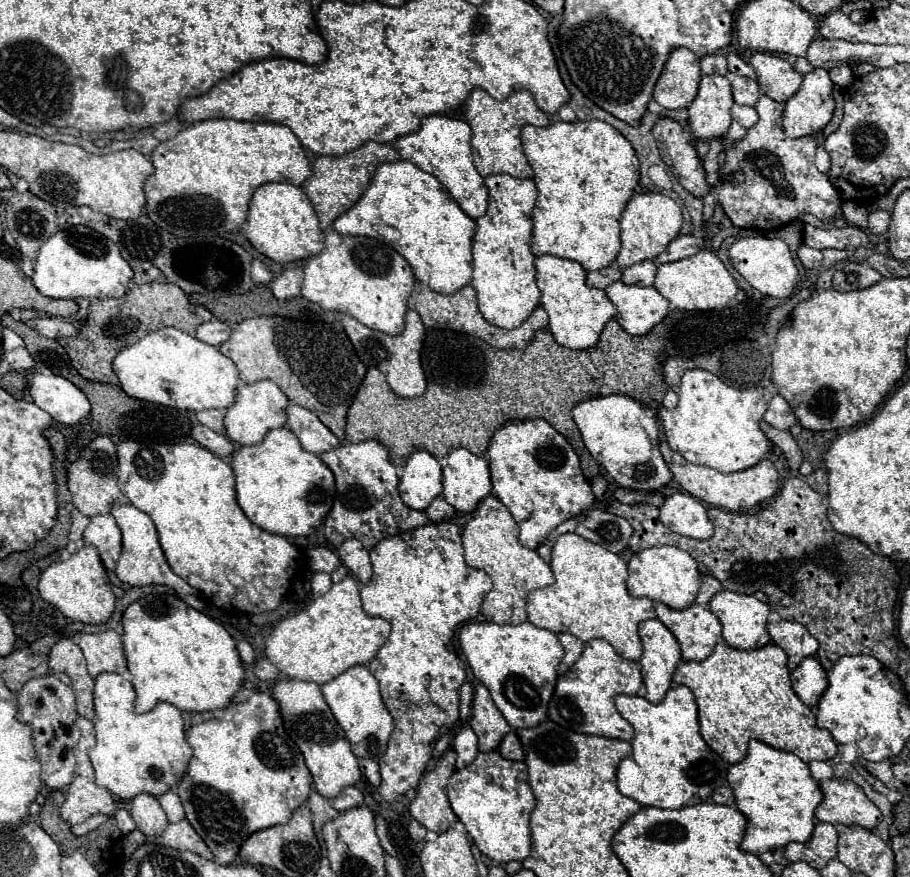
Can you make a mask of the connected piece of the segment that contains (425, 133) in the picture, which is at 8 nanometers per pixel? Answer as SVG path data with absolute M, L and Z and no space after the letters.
M441 114L427 116L421 120L419 132L401 136L393 142L393 148L401 154L403 160L413 162L421 170L433 174L455 198L455 202L461 206L461 210L471 216L473 220L481 218L487 212L487 202L489 202L489 192L479 176L479 172L473 166L471 158L471 128L463 120L447 118Z

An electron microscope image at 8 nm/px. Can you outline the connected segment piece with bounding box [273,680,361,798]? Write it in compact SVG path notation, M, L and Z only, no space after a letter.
M279 680L273 686L273 698L281 708L281 716L289 736L299 744L305 764L313 774L315 790L325 798L335 798L345 786L357 784L361 780L359 760L353 756L349 740L345 738L343 728L333 718L321 688L315 682L303 680Z

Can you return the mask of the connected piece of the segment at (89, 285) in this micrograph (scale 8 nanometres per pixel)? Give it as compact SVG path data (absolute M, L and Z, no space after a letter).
M73 226L53 234L35 260L33 284L49 298L119 298L129 290L133 270L115 242L87 226Z

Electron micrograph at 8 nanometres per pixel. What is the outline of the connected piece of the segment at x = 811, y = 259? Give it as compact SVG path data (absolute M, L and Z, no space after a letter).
M803 244L797 254L799 254L799 260L805 268L819 268L821 266L821 260L823 260L821 250L815 250L815 248L809 248Z

